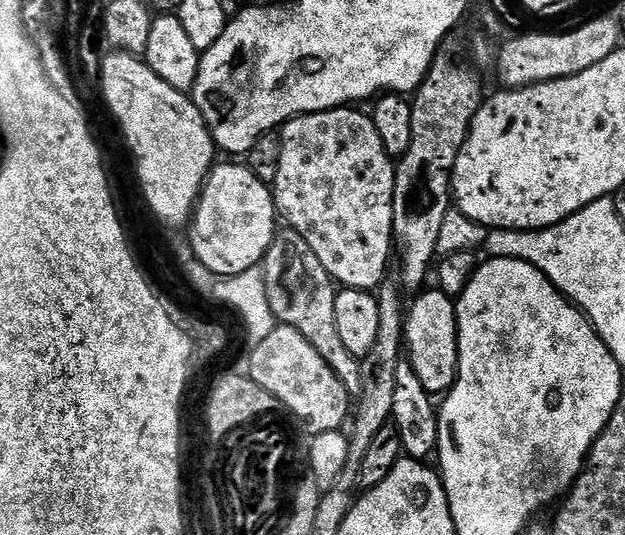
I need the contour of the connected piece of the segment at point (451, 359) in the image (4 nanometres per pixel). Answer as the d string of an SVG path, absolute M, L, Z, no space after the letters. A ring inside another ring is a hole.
M436 288L429 289L418 293L414 297L418 298L408 303L403 350L415 376L419 376L423 388L427 388L430 396L441 396L457 383L459 364L457 307L454 299L448 298L443 291Z

